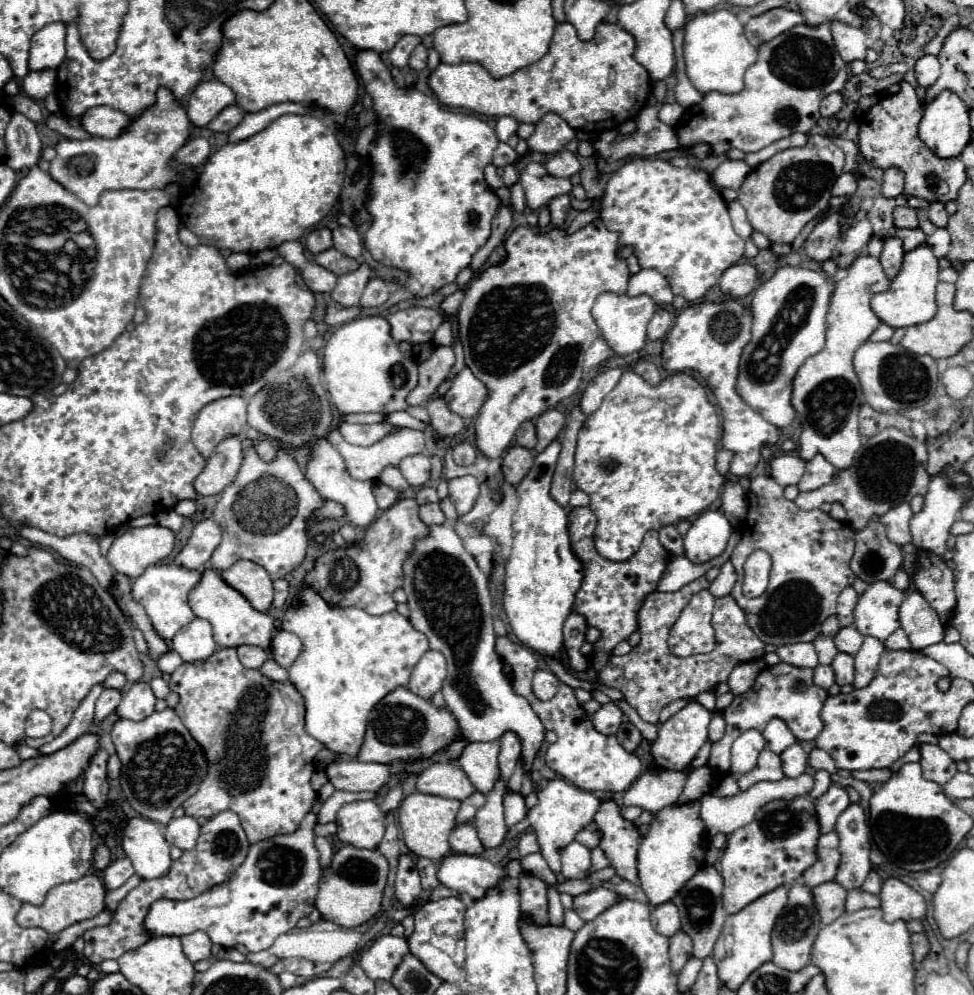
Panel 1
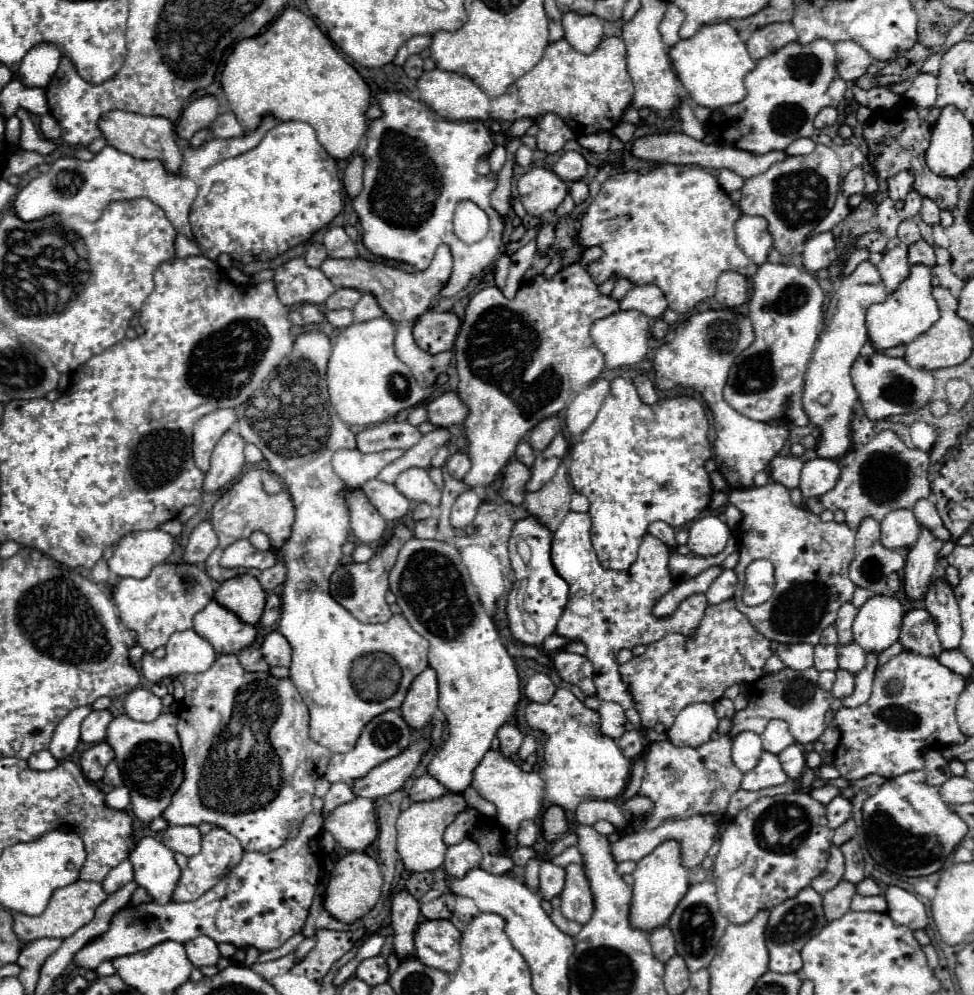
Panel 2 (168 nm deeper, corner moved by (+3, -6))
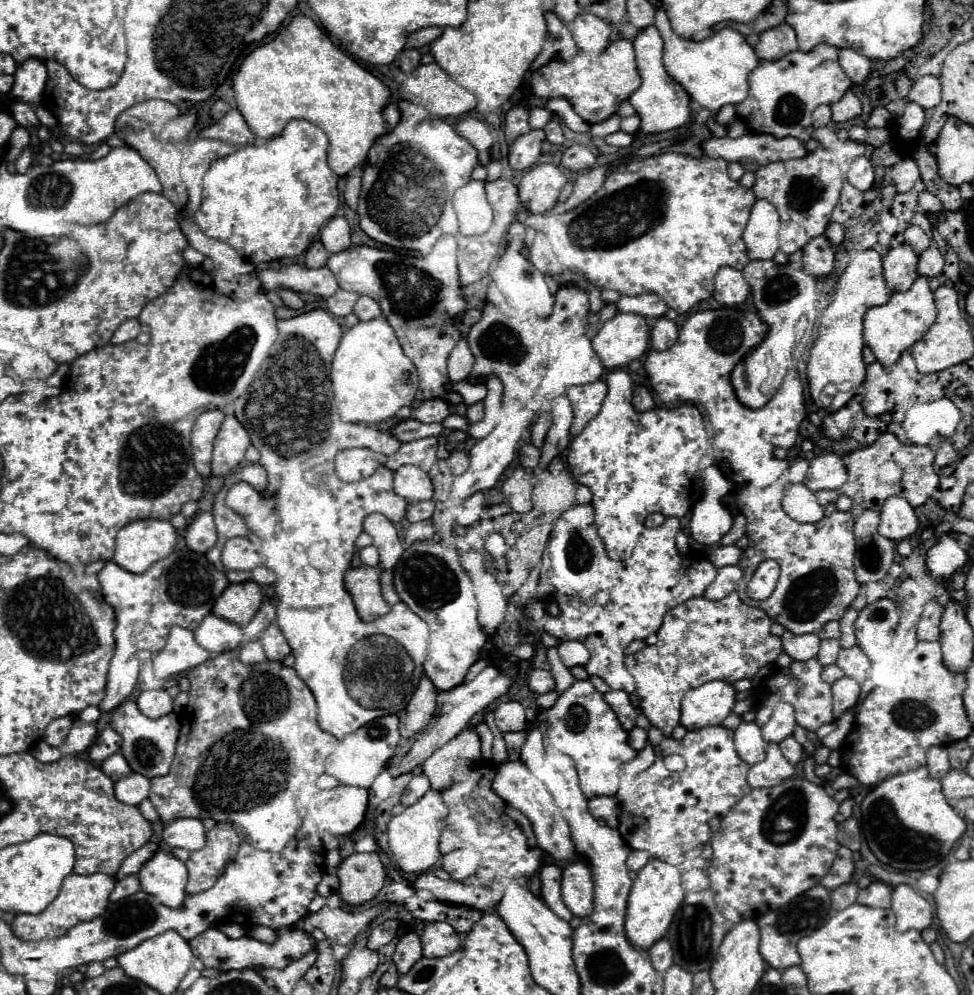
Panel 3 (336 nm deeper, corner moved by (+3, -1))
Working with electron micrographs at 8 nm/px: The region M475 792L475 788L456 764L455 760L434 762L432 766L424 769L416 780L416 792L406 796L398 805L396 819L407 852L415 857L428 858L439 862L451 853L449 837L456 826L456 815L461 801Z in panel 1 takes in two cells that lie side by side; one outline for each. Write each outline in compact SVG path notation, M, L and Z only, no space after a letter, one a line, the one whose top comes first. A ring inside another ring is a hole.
M450 760L434 762L424 769L417 776L416 791L462 801L475 792L475 788L456 761Z
M412 792L406 796L398 805L396 819L400 829L407 852L413 853L415 857L428 858L439 862L451 853L449 837L452 829L456 826L456 815L461 806L461 801L451 798L442 798L434 794L423 794L423 792Z

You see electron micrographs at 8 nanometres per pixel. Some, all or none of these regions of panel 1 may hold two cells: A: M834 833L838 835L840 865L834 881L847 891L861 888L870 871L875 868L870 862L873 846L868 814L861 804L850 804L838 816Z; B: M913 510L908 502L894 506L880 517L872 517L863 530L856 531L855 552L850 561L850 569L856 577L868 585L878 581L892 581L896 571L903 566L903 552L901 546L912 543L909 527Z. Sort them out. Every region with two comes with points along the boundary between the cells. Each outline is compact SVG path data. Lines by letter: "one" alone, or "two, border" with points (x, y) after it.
A: one
B: two, border (879, 517), (887, 537), (900, 547)

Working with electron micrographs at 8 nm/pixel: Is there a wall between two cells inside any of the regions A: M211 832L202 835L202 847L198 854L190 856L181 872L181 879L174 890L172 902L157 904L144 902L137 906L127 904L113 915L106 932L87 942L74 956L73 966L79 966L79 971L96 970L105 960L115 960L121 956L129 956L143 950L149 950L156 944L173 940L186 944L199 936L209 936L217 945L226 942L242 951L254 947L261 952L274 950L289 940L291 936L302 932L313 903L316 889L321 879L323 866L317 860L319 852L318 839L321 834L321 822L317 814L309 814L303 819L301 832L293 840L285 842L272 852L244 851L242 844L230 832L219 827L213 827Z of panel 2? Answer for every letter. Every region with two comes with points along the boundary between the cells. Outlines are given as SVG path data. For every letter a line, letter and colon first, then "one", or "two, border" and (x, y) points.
A: two, border (244, 851), (238, 862), (201, 895), (189, 901), (172, 901)

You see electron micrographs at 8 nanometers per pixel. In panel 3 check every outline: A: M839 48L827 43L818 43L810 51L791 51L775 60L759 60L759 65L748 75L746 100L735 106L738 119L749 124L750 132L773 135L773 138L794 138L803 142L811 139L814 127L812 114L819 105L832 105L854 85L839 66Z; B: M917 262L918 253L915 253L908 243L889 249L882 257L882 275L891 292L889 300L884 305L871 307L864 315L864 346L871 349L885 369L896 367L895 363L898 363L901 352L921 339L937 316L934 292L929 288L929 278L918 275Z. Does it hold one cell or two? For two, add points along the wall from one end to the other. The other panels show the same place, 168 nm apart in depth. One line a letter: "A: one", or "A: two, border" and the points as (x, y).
A: one
B: two, border (918, 275), (907, 290), (898, 290), (891, 293)

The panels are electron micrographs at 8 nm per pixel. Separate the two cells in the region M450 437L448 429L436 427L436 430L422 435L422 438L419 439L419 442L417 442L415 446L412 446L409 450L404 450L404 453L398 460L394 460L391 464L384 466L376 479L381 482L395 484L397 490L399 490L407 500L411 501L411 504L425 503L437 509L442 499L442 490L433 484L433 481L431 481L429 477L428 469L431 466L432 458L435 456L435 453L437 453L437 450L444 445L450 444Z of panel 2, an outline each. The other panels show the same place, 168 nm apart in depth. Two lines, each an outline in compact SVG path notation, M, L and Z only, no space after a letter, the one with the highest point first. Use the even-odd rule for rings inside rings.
M436 427L436 430L422 435L422 438L419 439L415 446L412 446L409 450L404 450L398 460L394 460L391 464L384 466L376 479L394 484L399 474L409 468L429 469L437 450L444 445L450 444L450 437L448 429Z
M409 468L399 474L394 484L411 504L425 503L437 509L442 499L442 490L433 484L429 476L428 469Z

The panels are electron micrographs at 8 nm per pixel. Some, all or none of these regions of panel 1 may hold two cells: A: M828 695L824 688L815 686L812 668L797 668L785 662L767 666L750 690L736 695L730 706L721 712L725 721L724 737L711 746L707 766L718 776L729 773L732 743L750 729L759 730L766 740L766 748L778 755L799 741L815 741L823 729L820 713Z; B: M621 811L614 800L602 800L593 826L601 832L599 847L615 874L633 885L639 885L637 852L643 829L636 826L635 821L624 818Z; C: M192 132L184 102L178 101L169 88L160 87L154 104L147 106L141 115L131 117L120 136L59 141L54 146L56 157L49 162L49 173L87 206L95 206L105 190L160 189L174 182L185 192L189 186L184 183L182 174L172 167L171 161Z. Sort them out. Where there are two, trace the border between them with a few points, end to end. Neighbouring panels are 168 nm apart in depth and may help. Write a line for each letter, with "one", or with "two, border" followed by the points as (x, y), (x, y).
A: two, border (761, 732), (774, 717), (778, 717), (798, 741)
B: one
C: one

